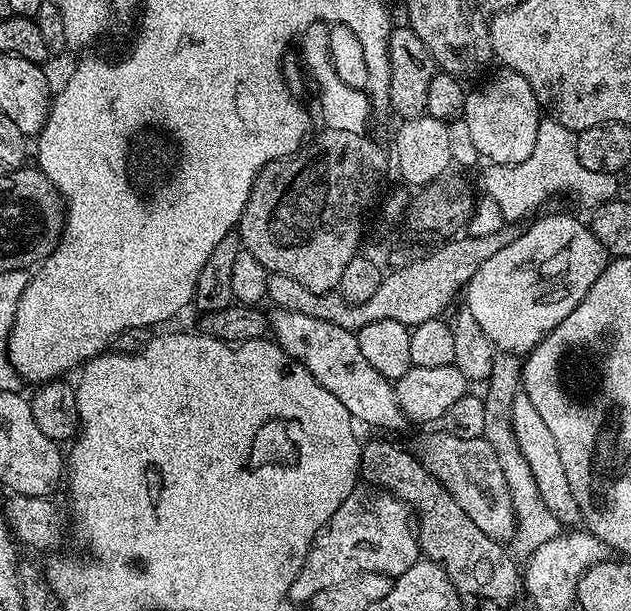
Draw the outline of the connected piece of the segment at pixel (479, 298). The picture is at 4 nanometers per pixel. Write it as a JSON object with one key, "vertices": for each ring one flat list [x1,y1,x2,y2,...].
{"vertices":[[554,213,523,228,508,247,480,263,480,271,466,284,464,308,472,311,495,350,525,355,576,311,607,264,606,248,585,220]]}

